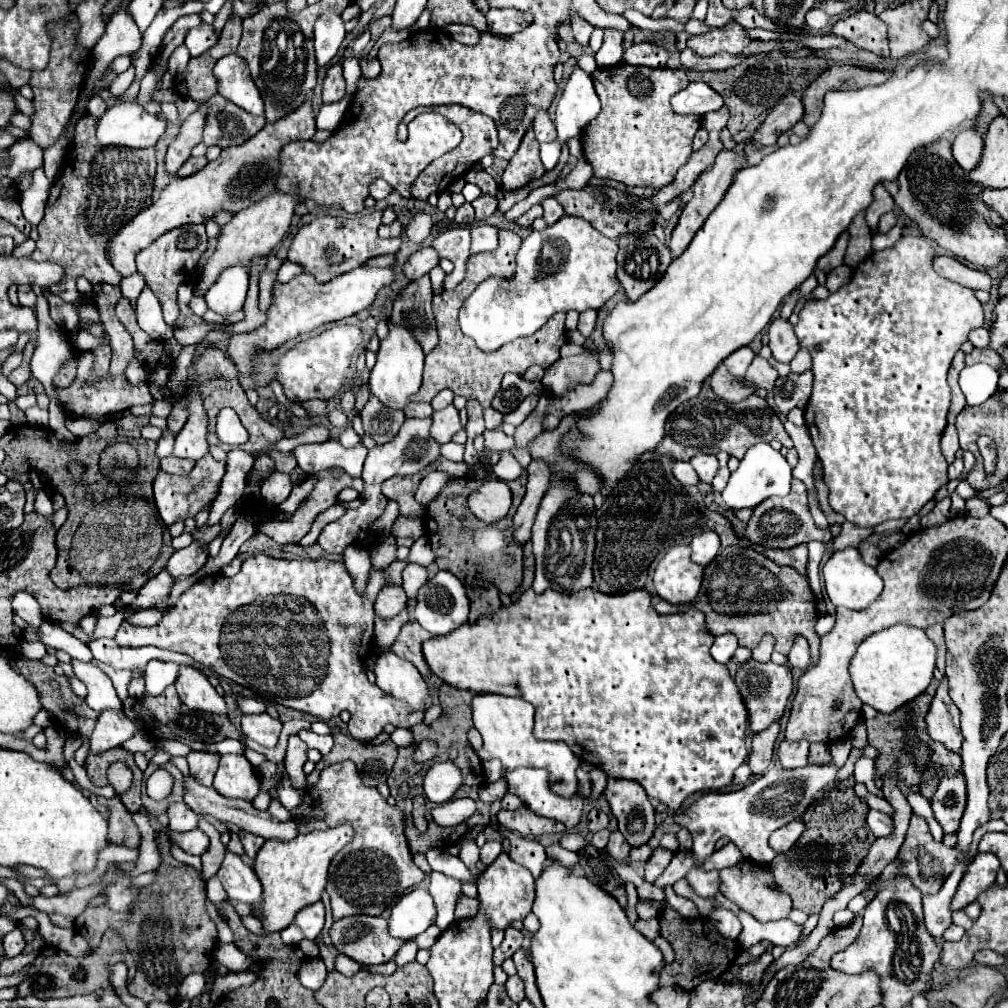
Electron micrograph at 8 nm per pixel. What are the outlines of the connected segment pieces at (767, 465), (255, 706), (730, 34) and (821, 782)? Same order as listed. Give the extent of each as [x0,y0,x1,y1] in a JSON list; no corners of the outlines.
[[721,442,791,510],[235,696,265,714],[689,22,751,56],[681,766,837,864]]

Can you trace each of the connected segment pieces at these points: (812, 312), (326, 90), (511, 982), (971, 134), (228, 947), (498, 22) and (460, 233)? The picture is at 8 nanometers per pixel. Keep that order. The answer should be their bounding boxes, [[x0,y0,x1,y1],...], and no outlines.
[[795,236,985,526],[323,64,345,102],[505,976,523,1002],[951,130,983,172],[214,943,253,972],[487,8,533,34],[433,228,471,270]]

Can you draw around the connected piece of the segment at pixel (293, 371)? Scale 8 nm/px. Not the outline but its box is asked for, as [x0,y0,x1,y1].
[279,324,361,400]

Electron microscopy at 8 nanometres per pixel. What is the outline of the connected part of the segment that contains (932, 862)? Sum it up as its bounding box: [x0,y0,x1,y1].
[901,816,959,894]

